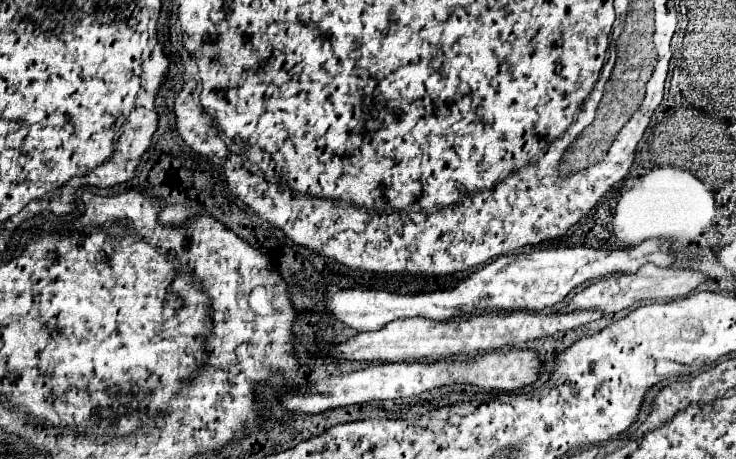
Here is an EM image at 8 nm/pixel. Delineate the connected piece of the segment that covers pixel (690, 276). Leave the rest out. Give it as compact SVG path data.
M655 264L641 266L635 274L621 274L621 276L607 276L599 278L589 288L581 290L573 296L573 300L563 308L565 312L573 310L601 310L603 314L617 314L621 310L631 308L639 300L667 300L667 298L681 298L689 292L697 290L703 282L709 280L709 274L697 272L697 270L673 270L673 268L661 268Z

